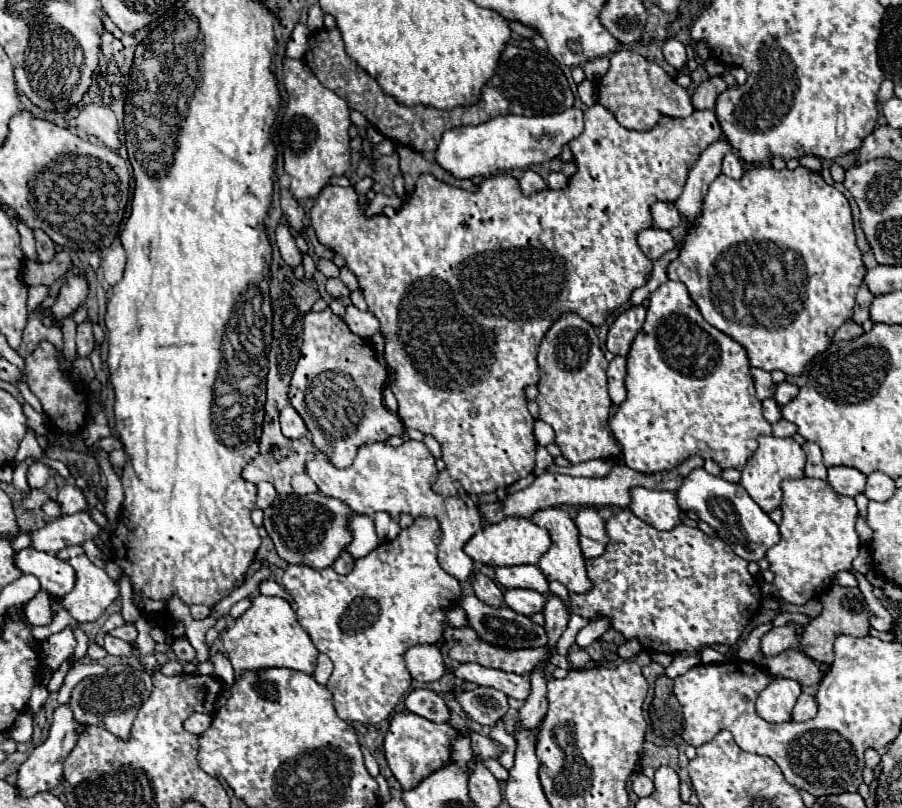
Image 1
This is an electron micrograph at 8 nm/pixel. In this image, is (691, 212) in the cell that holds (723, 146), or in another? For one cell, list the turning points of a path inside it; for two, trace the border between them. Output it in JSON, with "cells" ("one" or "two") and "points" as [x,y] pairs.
{"cells":"one","points":[[694,176]]}

